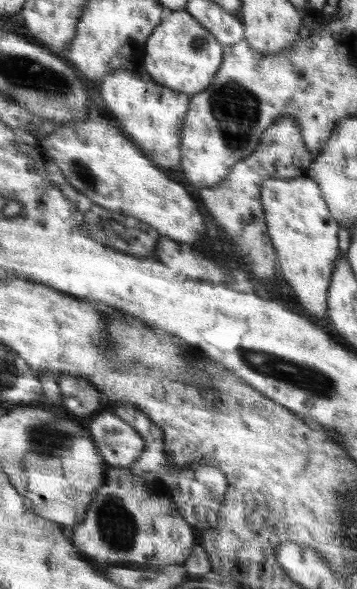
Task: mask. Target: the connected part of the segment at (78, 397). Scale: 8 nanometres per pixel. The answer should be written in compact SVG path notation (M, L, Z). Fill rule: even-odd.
M72 374L64 375L60 377L61 392L64 396L64 402L62 405L75 416L88 417L88 415L95 415L105 410L106 396L102 392L98 392L94 388L94 384L90 384L90 380L82 377L73 376Z

